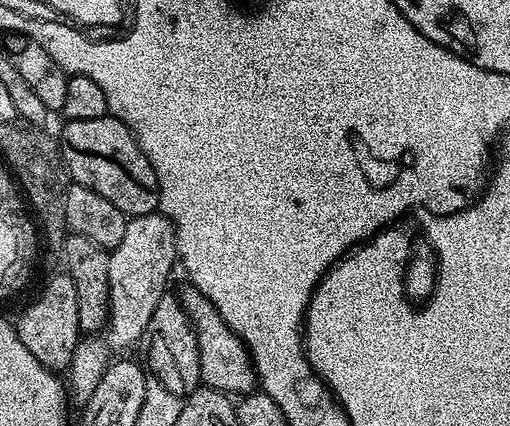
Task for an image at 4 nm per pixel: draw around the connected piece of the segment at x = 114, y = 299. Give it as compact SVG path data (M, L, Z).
M158 211L130 217L125 226L125 238L121 238L118 246L109 252L109 310L105 331L102 335L84 335L73 350L69 369L69 400L72 405L84 406L93 398L97 382L101 382L101 374L105 374L107 365L112 363L111 348L138 345L145 334L145 326L149 326L149 318L153 318L153 309L168 291L167 279L174 268L177 268L177 253L175 227L171 219Z

